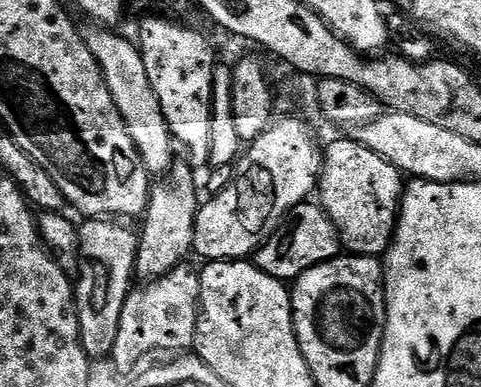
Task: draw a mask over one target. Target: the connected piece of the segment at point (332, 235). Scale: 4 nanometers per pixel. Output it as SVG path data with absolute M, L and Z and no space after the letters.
M308 201L295 207L283 226L255 252L253 262L256 267L269 273L269 277L294 281L301 273L336 258L340 251L339 234L333 221L329 221L318 202Z

